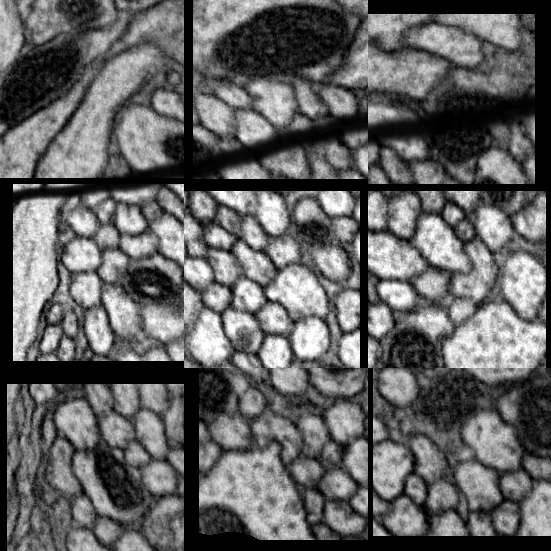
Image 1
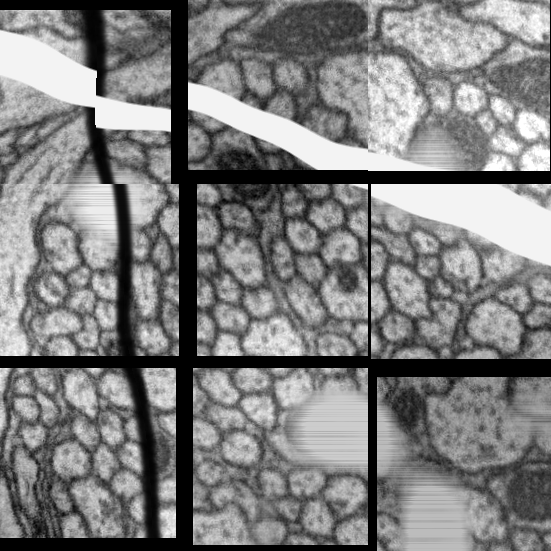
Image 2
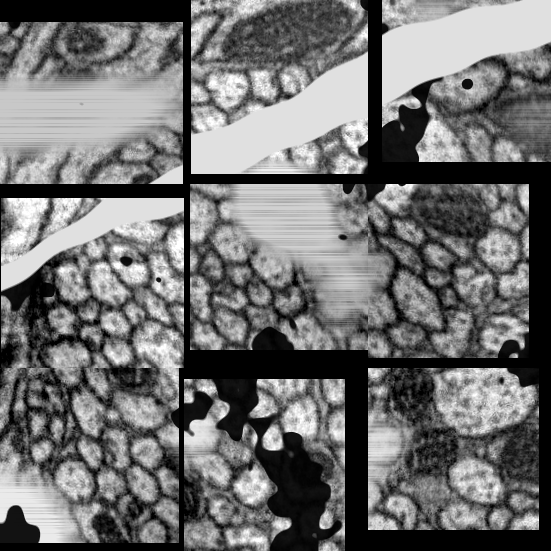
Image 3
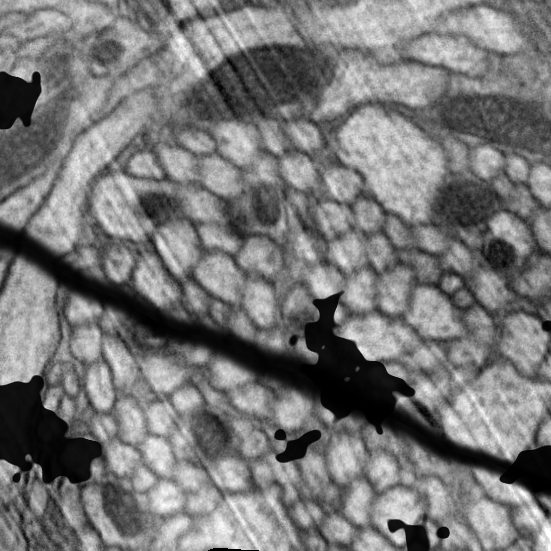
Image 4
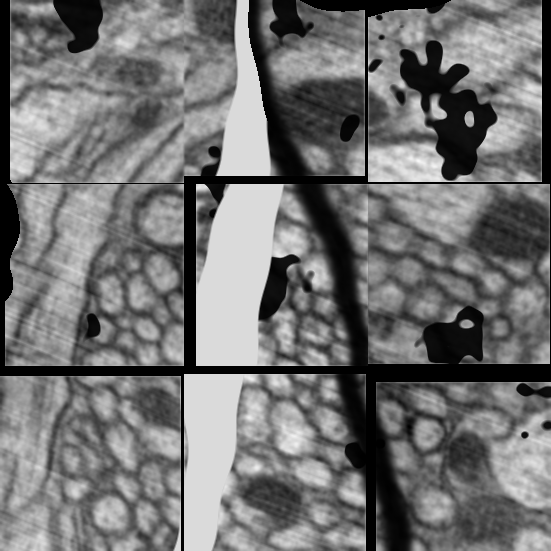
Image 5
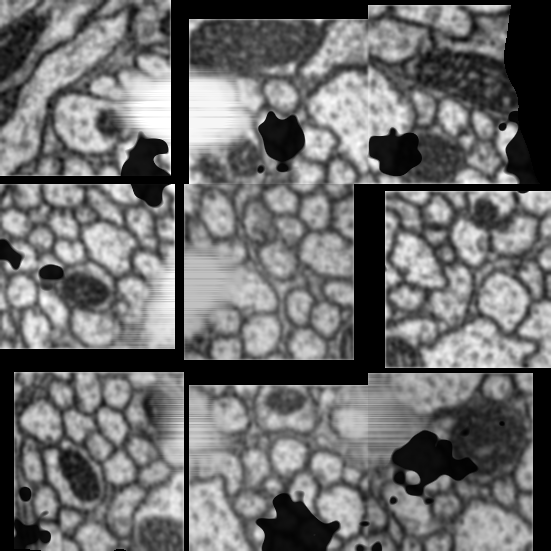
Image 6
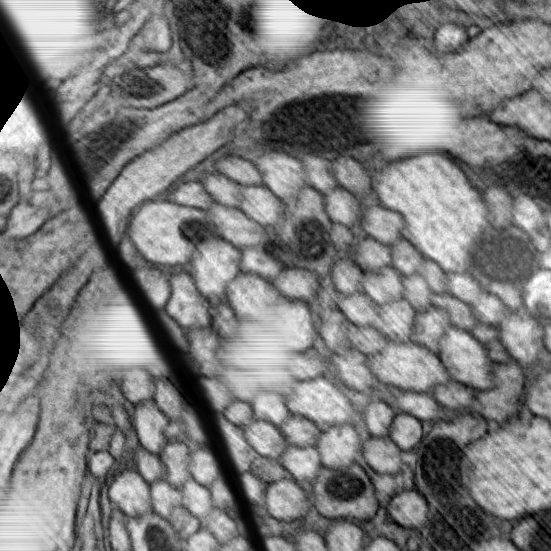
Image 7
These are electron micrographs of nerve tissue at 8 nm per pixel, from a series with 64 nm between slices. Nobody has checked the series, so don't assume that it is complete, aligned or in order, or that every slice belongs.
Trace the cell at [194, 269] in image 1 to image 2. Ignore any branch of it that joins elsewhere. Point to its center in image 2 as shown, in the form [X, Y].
[151, 336]

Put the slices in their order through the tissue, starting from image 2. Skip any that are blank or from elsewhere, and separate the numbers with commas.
2, 5, 3, 7, 6, 4, 1

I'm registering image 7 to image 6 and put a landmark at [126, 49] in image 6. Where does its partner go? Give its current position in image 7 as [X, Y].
[216, 157]

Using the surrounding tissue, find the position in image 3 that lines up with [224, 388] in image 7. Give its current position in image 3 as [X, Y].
[223, 333]

